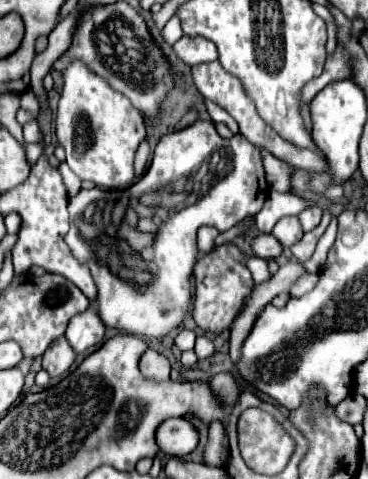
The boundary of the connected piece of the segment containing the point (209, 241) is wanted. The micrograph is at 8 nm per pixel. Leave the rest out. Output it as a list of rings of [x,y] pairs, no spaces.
[[[201,227],[199,229],[199,233],[197,233],[197,245],[207,245],[207,251],[211,251],[211,247],[213,247],[213,239],[219,235],[219,231],[217,229],[213,229],[213,227]]]

